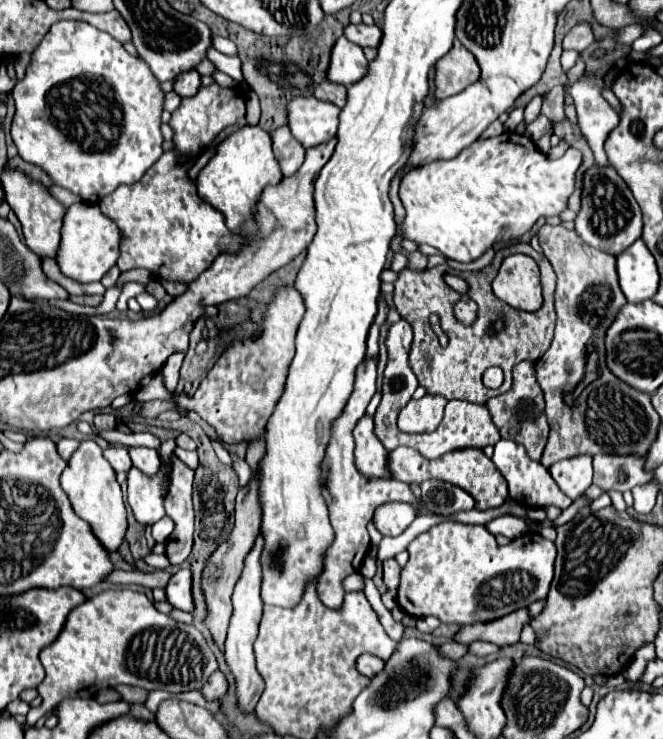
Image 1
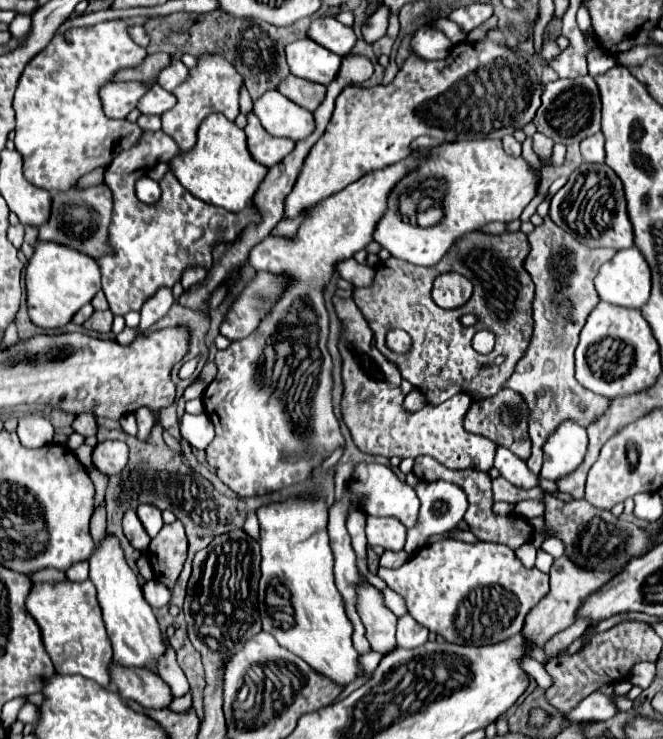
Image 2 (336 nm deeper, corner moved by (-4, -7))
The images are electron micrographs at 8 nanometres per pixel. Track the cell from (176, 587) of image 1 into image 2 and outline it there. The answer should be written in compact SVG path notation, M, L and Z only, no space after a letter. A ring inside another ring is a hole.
M149 580L143 584L143 592L145 592L145 600L153 606L153 608L161 608L167 606L171 602L171 590L161 584L159 580Z

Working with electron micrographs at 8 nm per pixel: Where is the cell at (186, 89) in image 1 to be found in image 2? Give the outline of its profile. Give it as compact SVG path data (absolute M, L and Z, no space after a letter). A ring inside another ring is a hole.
M153 84L153 88L139 100L137 108L143 114L163 114L165 110L171 110L177 104L177 98L173 98L173 92L167 92L159 84Z

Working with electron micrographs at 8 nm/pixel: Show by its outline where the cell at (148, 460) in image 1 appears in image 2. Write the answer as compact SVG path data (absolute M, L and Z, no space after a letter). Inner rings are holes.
M149 504L139 506L139 508L137 508L137 516L139 516L143 528L147 530L147 534L149 534L151 538L155 538L155 536L159 534L159 530L163 528L161 510L157 510L157 506L149 506Z

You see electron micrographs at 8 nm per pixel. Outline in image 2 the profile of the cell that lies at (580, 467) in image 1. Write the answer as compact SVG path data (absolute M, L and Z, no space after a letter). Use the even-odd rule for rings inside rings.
M563 422L547 440L543 452L545 462L541 468L541 478L545 480L561 480L571 470L583 462L587 452L587 432L575 422Z

